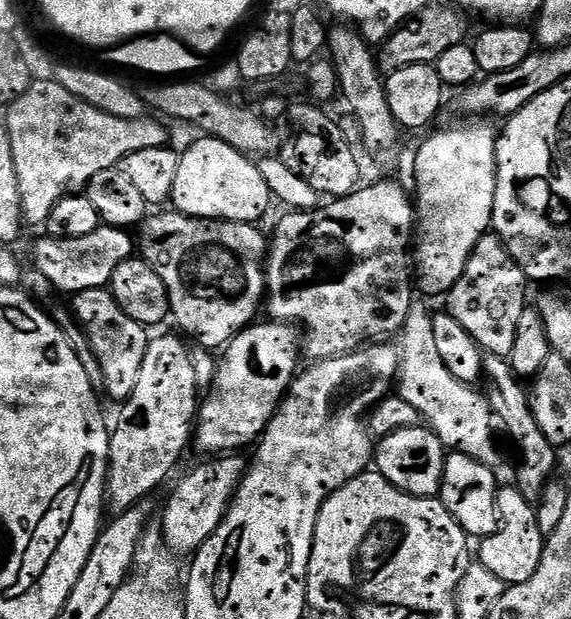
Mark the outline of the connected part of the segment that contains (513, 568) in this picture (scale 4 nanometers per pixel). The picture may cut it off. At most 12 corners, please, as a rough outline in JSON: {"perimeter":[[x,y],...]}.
{"perimeter":[[515,485],[497,489],[502,521],[478,562],[508,586],[538,572],[546,537]]}

